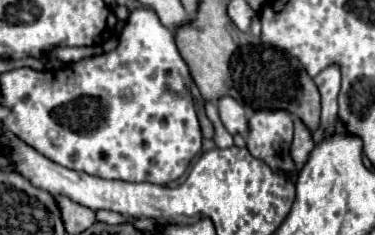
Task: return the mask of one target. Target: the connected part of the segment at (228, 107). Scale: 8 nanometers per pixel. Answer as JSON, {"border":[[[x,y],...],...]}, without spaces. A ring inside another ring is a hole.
{"border":[[[220,97],[216,105],[218,105],[220,121],[228,129],[228,133],[232,135],[248,133],[248,113],[238,101],[234,101],[234,97]]]}

